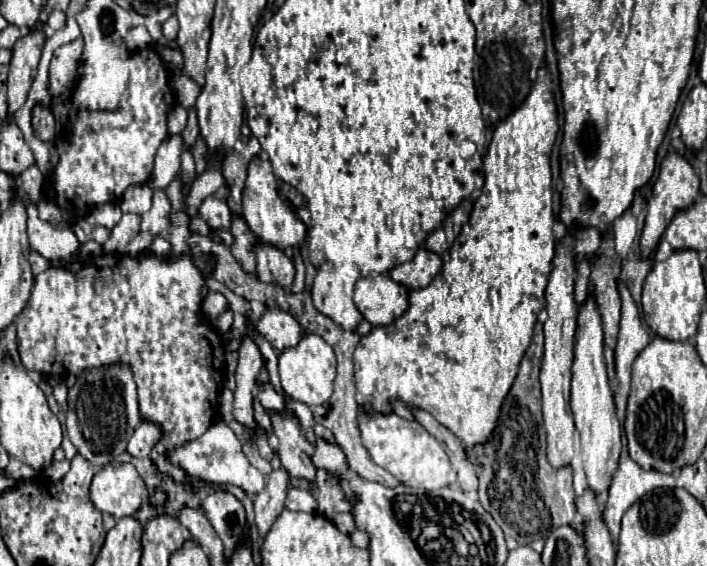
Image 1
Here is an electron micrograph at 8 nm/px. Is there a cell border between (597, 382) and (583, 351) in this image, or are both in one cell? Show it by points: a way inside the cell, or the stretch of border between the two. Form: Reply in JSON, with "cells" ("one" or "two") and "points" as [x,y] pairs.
{"cells":"one","points":[[588,368]]}

